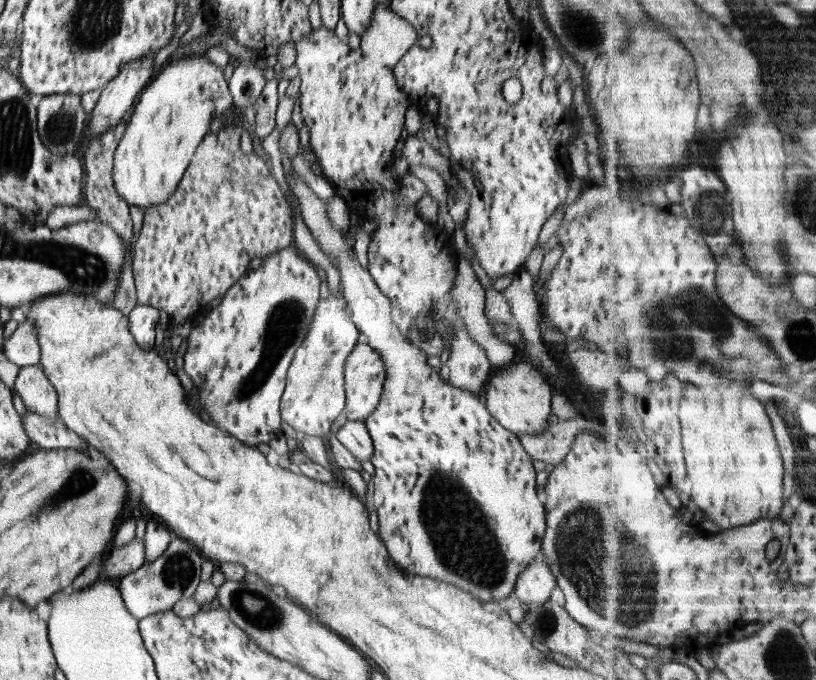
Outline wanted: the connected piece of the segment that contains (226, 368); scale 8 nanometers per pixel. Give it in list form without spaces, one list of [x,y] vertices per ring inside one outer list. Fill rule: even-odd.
[[[294,244],[280,252],[269,254],[263,258],[263,263],[258,269],[248,271],[246,275],[239,278],[228,289],[217,308],[206,310],[202,313],[200,318],[194,323],[192,331],[184,339],[181,353],[184,360],[182,369],[184,379],[188,384],[199,387],[199,402],[203,410],[208,413],[208,416],[216,422],[216,426],[248,446],[256,447],[259,444],[266,444],[283,434],[282,429],[280,429],[282,428],[280,401],[285,389],[288,367],[292,362],[296,349],[304,342],[305,336],[308,334],[309,324],[312,322],[312,317],[316,313],[316,305],[318,305],[320,300],[320,276],[316,270],[316,266],[303,253],[298,251]]]

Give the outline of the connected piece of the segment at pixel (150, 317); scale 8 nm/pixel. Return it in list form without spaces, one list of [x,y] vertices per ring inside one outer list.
[[[137,305],[127,316],[130,332],[138,346],[143,349],[154,348],[160,310],[152,306]]]

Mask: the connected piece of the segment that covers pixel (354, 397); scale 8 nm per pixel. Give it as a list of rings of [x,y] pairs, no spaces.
[[[360,340],[344,361],[345,412],[348,421],[364,421],[378,406],[386,365],[368,343]]]

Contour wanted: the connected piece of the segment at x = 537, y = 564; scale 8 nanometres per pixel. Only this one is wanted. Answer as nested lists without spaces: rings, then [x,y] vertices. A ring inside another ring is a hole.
[[[541,552],[535,556],[534,562],[529,564],[522,574],[518,575],[518,580],[515,582],[515,593],[517,597],[529,606],[539,606],[546,600],[550,599],[552,590],[557,586],[556,577],[552,574],[549,564],[544,564],[544,556]]]

